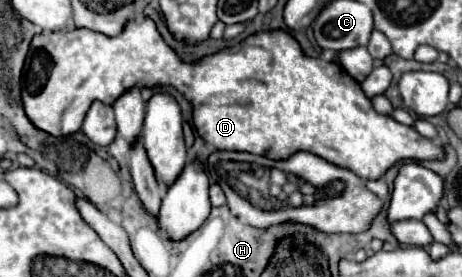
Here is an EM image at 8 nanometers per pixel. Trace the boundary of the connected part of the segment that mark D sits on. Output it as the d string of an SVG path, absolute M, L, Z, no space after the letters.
M143 17L143 21L127 21L127 27L123 27L123 31L115 37L89 29L63 31L63 39L51 39L51 49L53 51L49 53L41 45L35 51L29 51L23 69L23 103L27 117L39 129L57 137L77 133L93 101L99 99L105 105L113 105L133 87L153 89L161 85L181 91L181 95L193 105L195 131L215 149L249 151L271 159L285 159L303 149L333 165L353 171L361 179L379 179L393 163L401 159L443 159L443 149L437 143L425 139L413 127L397 123L393 117L379 115L365 97L361 85L347 75L339 63L307 57L297 39L287 31L253 33L239 45L205 55L195 63L185 63L177 51L163 41L151 17Z

